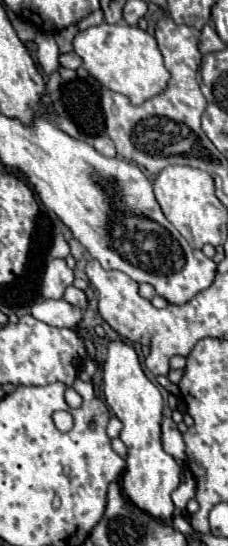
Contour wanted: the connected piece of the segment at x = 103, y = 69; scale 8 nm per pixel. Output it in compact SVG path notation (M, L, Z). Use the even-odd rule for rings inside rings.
M100 23L78 31L72 41L74 53L82 59L84 69L96 77L102 85L110 87L116 93L126 95L134 105L142 105L146 99L162 93L170 79L168 69L164 67L156 39L138 27L126 23Z

